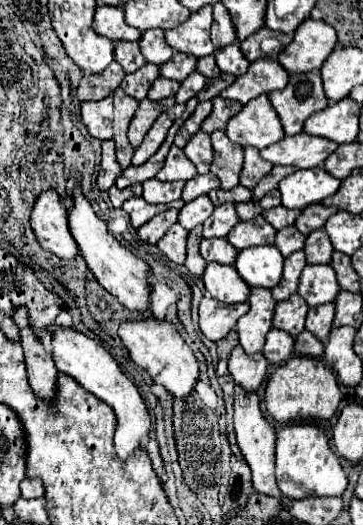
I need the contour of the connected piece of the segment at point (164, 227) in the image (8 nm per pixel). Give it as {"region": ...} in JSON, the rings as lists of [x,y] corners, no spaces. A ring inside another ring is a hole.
{"region":[[[174,208],[166,210],[162,214],[156,214],[144,226],[140,226],[138,236],[140,236],[140,240],[144,240],[148,244],[156,244],[176,222],[178,222],[178,210],[174,210]]]}

